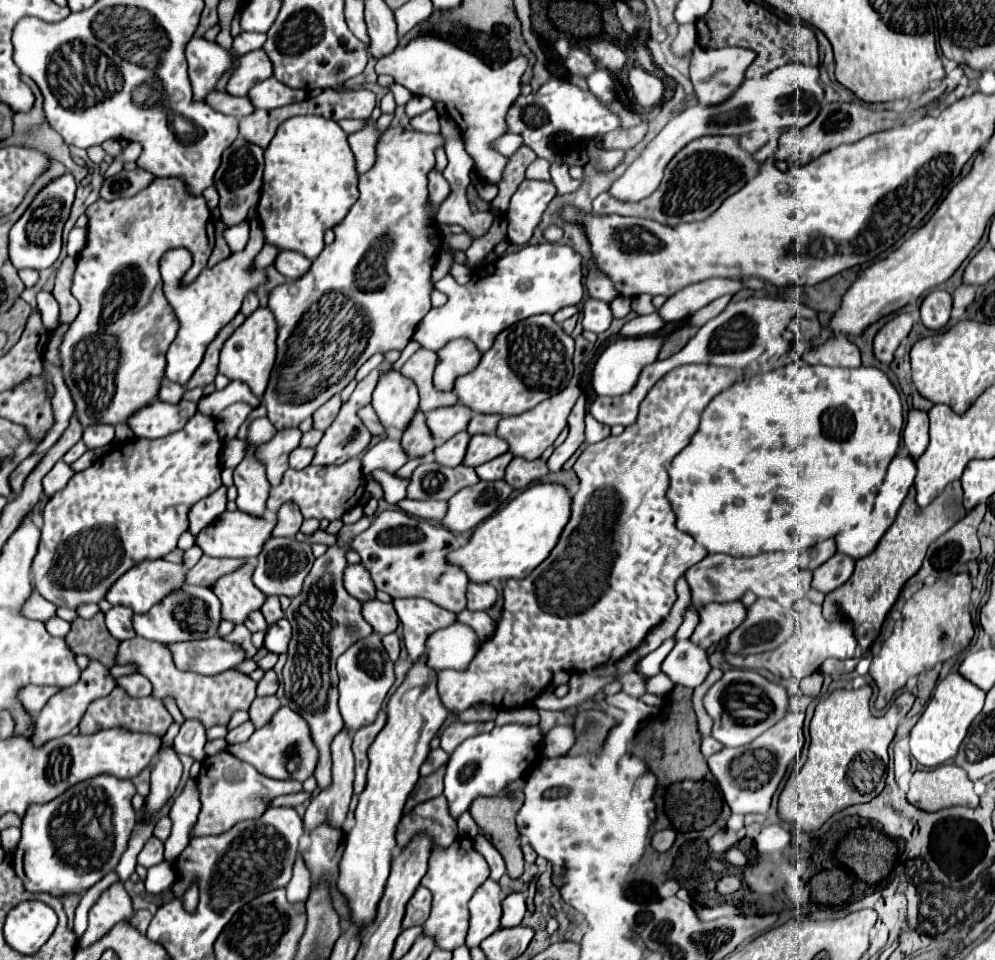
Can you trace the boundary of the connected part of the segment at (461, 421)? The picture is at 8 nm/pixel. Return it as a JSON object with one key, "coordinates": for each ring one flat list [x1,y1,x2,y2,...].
{"coordinates":[[455,404,449,408,437,408,425,414,425,424,429,426,429,432,435,440,435,444,443,444,453,434,467,428,467,422,471,418,471,410,463,404]]}

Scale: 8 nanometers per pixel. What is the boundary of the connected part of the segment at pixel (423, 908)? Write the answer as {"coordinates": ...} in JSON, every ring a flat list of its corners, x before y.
{"coordinates":[[419,886,413,894,413,898,407,902,405,908,405,918,401,922,403,928,411,928,411,926,421,926,427,918,429,918,429,910,431,910,431,892,423,886]]}

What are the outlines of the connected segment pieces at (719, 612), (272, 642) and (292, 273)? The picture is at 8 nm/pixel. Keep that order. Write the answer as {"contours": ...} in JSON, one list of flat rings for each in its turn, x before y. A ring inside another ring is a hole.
{"contours":[[[723,602,723,604,709,604,701,610,701,622,697,624,691,640,701,648,709,648,719,644,721,638,729,636,747,616,747,608,737,602]],[[281,618,273,626,267,626,263,646,273,654,283,654,287,650,289,640,291,640,291,626,285,618]],[[281,250,281,252,277,254,273,266,275,266,285,278,297,280,297,278,301,278,301,276,309,270,311,260,307,260,305,256,297,254,297,252,293,252,293,250,291,250,291,252,289,252,289,250]]]}

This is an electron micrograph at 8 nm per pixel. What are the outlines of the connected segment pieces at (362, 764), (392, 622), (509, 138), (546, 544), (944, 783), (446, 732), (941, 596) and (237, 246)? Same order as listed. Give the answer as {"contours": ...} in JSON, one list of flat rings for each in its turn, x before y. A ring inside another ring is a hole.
{"contours":[[[381,710,377,720,365,728,361,728,353,736,353,754,355,754,355,794,361,794,365,788,365,770,367,770,367,748,373,744,375,736,383,728,385,722,385,712]],[[373,598,369,602,363,602,361,604,361,614,371,624,373,632,377,632,381,636,389,634,389,632,395,632,397,624,399,624,399,618,397,618,397,612,395,612,393,604,381,602,377,598]],[[505,134,493,142,493,148,495,150,517,150,517,146,521,146,521,144,523,144,523,140,517,138,517,134]],[[533,484,515,496,505,508,479,522,465,546,451,552,447,560,467,572,471,582,487,584,493,580,525,578,535,570,557,544,569,522,571,492,559,484]],[[955,764,915,772,907,800,925,812,979,804,979,796,973,792,973,782,967,778,965,770]],[[455,720,453,724,445,726,441,732,439,732,439,740,441,740,441,748,451,754,465,738,471,738,483,730,487,730,487,726,491,724,479,724,479,722,461,722,461,720]],[[957,574,945,582,935,582,917,590,903,606,901,620,895,624,893,634,883,642,881,652,871,660,869,674,879,688,875,708,883,710,897,690,905,686,909,676,917,676,925,670,931,670,945,650,947,658,959,654,973,638,973,620,969,614,969,596,971,596,971,578,969,574]],[[241,222,241,224,225,230,225,242,231,252,243,250,247,246,247,240,249,240,249,224,247,222]]]}

